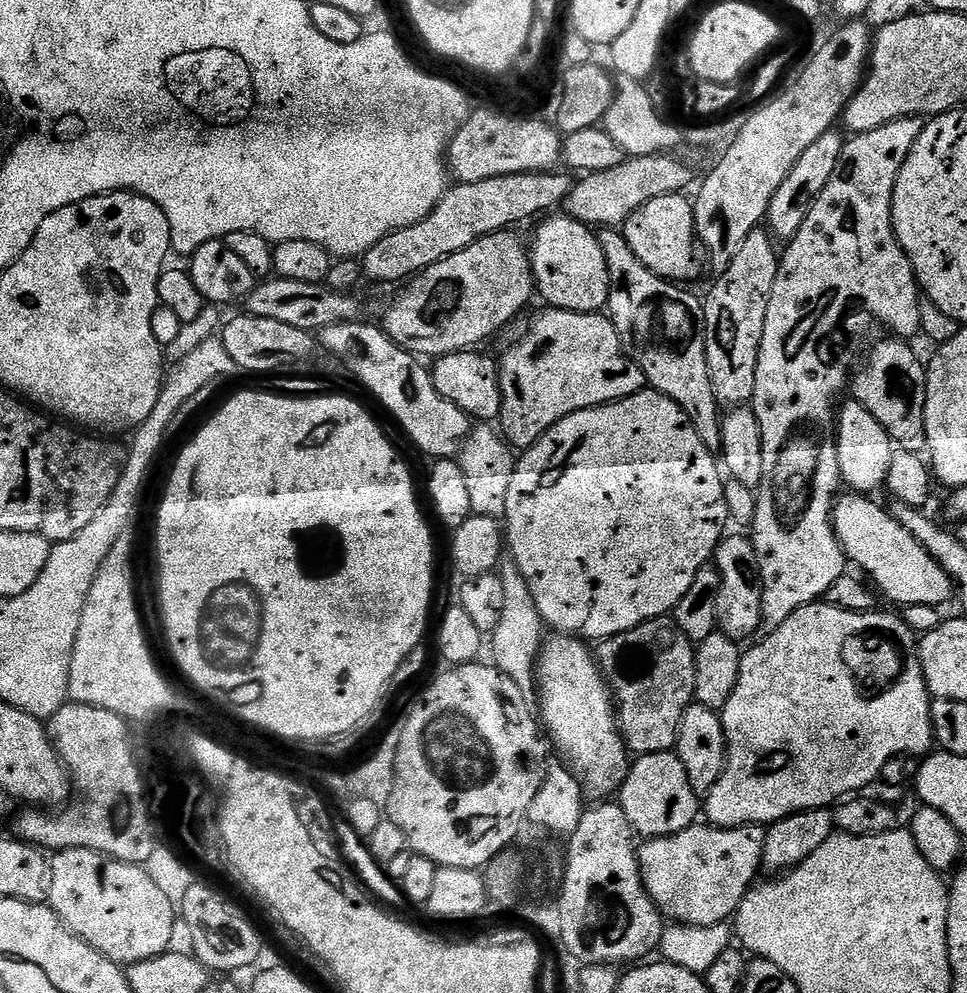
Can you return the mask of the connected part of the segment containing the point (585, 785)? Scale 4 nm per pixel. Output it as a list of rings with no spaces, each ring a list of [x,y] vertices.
[[[552,634],[549,640],[547,637],[543,641],[536,662],[536,683],[538,693],[540,692],[538,716],[543,727],[544,724],[548,727],[548,732],[552,735],[557,750],[564,755],[563,763],[580,784],[581,793],[589,801],[592,799],[592,802],[604,802],[611,797],[608,796],[611,792],[612,795],[619,793],[624,777],[628,775],[630,753],[624,747],[624,738],[620,734],[620,726],[608,682],[600,670],[593,649],[591,652],[587,647],[591,648],[583,639],[567,634]]]

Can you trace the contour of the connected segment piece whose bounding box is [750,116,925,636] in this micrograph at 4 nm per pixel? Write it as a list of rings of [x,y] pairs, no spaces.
[[[899,116],[897,120],[890,121],[886,126],[878,126],[874,130],[869,132],[858,132],[855,133],[845,143],[842,154],[838,158],[838,166],[834,166],[834,174],[830,174],[830,182],[826,182],[826,186],[822,190],[822,194],[818,194],[818,198],[813,202],[812,208],[806,214],[806,222],[802,222],[802,226],[798,230],[798,234],[792,237],[791,240],[787,241],[785,250],[783,249],[782,255],[780,256],[780,269],[778,270],[778,278],[774,282],[774,290],[770,294],[770,306],[766,310],[766,326],[764,327],[764,333],[762,334],[762,346],[760,347],[760,353],[758,354],[758,366],[756,367],[756,377],[754,378],[754,394],[750,401],[750,407],[752,412],[758,418],[758,426],[762,430],[762,482],[759,488],[755,489],[756,494],[756,509],[754,510],[754,518],[750,525],[750,539],[754,550],[756,551],[756,557],[758,558],[758,571],[760,572],[760,585],[764,588],[762,590],[762,622],[760,623],[760,632],[764,636],[774,634],[774,630],[778,630],[778,626],[782,626],[782,622],[786,622],[786,618],[790,618],[790,614],[794,614],[794,610],[798,610],[802,606],[807,604],[815,604],[826,594],[826,590],[830,590],[833,582],[838,582],[840,576],[845,575],[846,568],[846,557],[843,550],[840,549],[840,543],[836,537],[836,531],[832,528],[832,505],[834,503],[834,497],[837,495],[836,487],[841,487],[842,481],[840,479],[840,471],[838,470],[838,450],[836,449],[836,417],[838,415],[838,401],[845,395],[846,389],[850,384],[850,377],[853,375],[854,367],[852,363],[856,360],[856,351],[860,348],[860,339],[868,332],[868,327],[872,323],[885,324],[889,328],[891,335],[896,338],[912,338],[914,334],[917,335],[921,331],[920,329],[920,318],[919,318],[919,300],[922,297],[918,291],[918,285],[916,283],[916,275],[912,269],[912,264],[908,261],[908,255],[902,250],[902,246],[896,241],[896,235],[892,229],[892,195],[894,194],[894,186],[896,185],[896,179],[898,174],[902,170],[902,166],[906,162],[906,158],[910,154],[910,150],[914,146],[914,142],[918,142],[918,134],[922,134],[924,129],[925,121],[918,116]]]

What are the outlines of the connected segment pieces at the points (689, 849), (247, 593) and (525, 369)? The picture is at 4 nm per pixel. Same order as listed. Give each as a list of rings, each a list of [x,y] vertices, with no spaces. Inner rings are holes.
[[[697,822],[692,827],[682,830],[673,836],[658,838],[657,840],[645,839],[639,845],[638,855],[640,857],[640,873],[644,879],[644,889],[648,892],[648,897],[656,903],[657,908],[669,921],[678,924],[689,924],[690,926],[714,926],[731,921],[735,917],[738,906],[744,901],[744,896],[749,888],[757,883],[756,871],[761,871],[764,858],[764,843],[766,842],[766,831],[761,825],[748,824],[745,828],[718,828],[709,826],[704,822]]]
[[[252,580],[216,584],[216,588],[204,596],[200,616],[196,616],[196,648],[200,648],[200,660],[204,660],[212,672],[244,676],[244,672],[256,668],[256,656],[260,656],[260,644],[264,644],[264,628],[268,628],[268,608],[264,608],[263,600]]]
[[[551,306],[545,307],[543,310],[545,312],[540,312],[533,318],[532,325],[528,328],[528,333],[504,357],[499,357],[498,360],[498,371],[500,374],[500,414],[498,417],[498,428],[505,441],[516,450],[527,450],[531,448],[532,445],[538,443],[562,418],[566,418],[575,412],[581,412],[584,408],[597,408],[599,404],[613,404],[616,400],[624,400],[627,396],[633,396],[635,392],[641,391],[646,384],[643,370],[636,365],[636,361],[626,351],[623,342],[620,341],[620,335],[616,332],[616,327],[612,325],[607,315],[600,312],[567,312],[561,308]]]

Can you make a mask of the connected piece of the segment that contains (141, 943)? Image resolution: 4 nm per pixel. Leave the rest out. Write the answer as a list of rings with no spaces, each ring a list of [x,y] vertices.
[[[67,848],[55,853],[51,857],[50,867],[52,877],[47,903],[52,911],[75,936],[86,941],[90,947],[110,958],[115,964],[131,966],[155,956],[162,956],[173,947],[172,935],[176,932],[176,924],[178,928],[178,912],[174,907],[173,897],[164,891],[157,877],[155,880],[147,872],[147,867],[110,862],[109,857],[101,852],[85,848]]]

